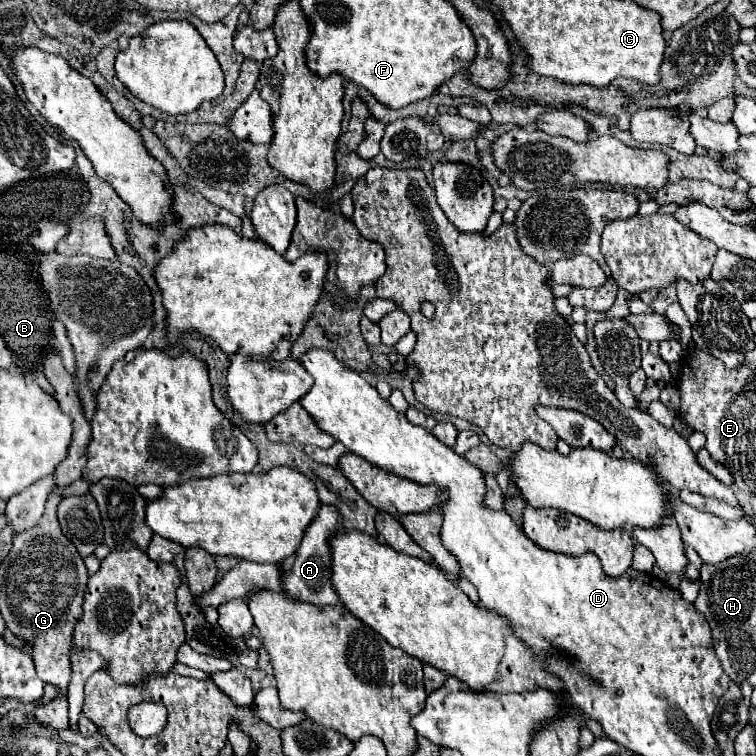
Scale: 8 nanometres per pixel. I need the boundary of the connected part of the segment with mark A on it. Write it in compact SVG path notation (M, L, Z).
M322 504L320 512L316 514L316 520L310 524L308 532L304 534L304 540L296 554L292 554L288 560L282 562L286 578L284 578L284 592L292 598L300 598L304 602L312 602L318 606L326 604L338 604L338 594L332 588L332 548L330 540L336 536L338 526L342 524L342 514L332 504Z

